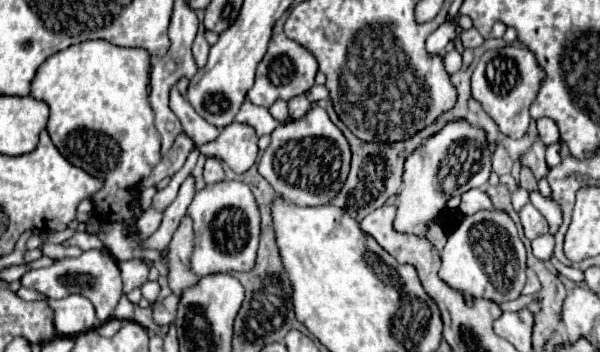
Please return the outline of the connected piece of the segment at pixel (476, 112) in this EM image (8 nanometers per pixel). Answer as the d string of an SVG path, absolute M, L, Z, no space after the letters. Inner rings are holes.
M471 96L469 101L469 111L468 120L474 127L482 129L486 133L486 139L488 139L488 145L492 149L496 149L498 145L498 137L500 137L500 131L498 131L498 125L490 119L484 111L480 104Z

